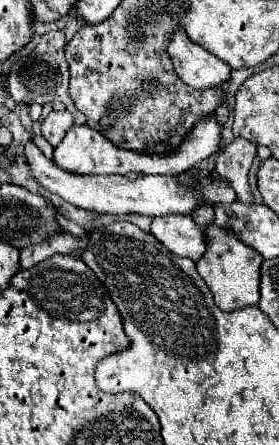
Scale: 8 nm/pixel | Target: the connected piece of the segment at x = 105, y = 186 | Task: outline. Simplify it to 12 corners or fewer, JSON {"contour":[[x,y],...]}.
{"contour":[[31,141],[25,160],[45,189],[103,214],[191,214],[235,202],[235,190],[201,178],[175,176],[79,176]]}

